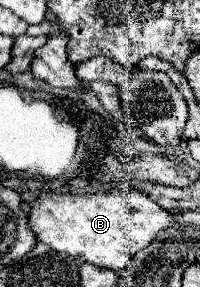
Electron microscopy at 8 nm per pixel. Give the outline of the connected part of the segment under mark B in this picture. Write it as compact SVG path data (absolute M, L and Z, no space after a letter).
M114 190L98 194L40 194L36 206L28 210L30 228L38 240L56 252L70 254L78 262L90 262L106 270L124 270L130 258L150 246L158 232L170 228L176 216L138 190Z

